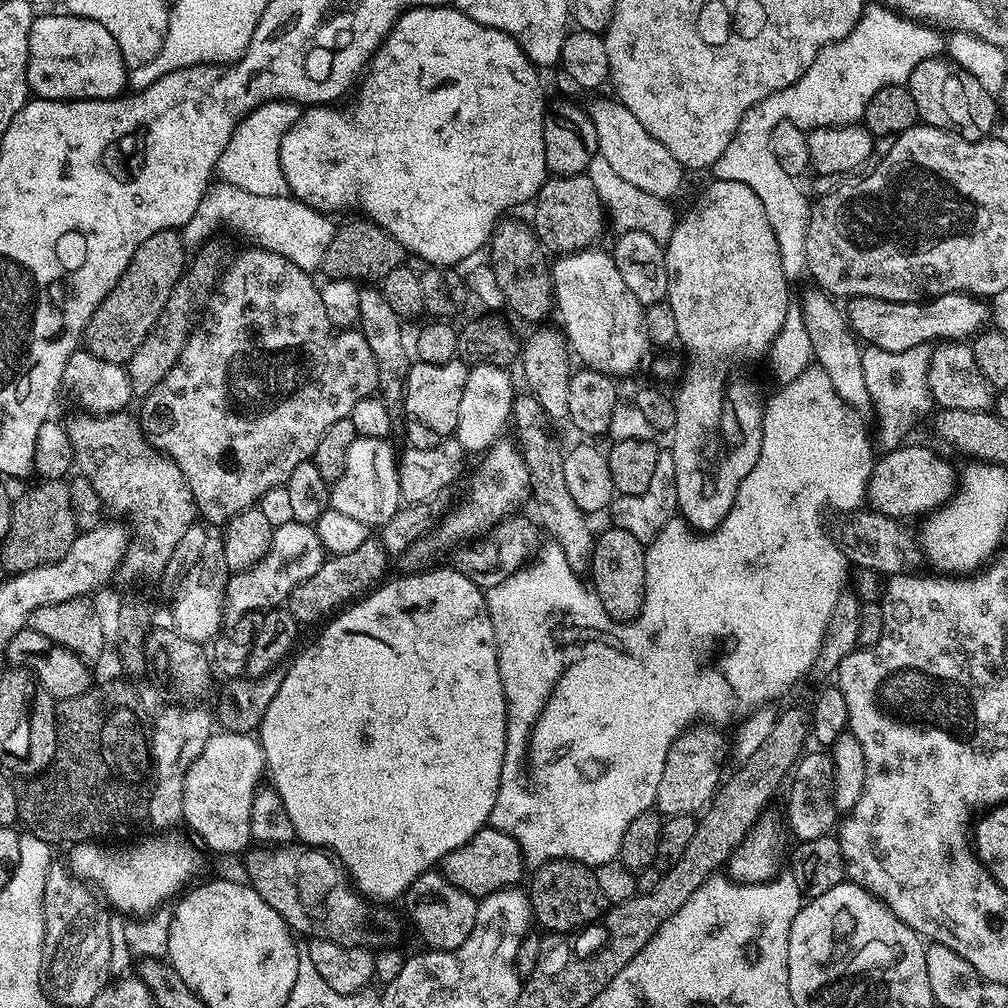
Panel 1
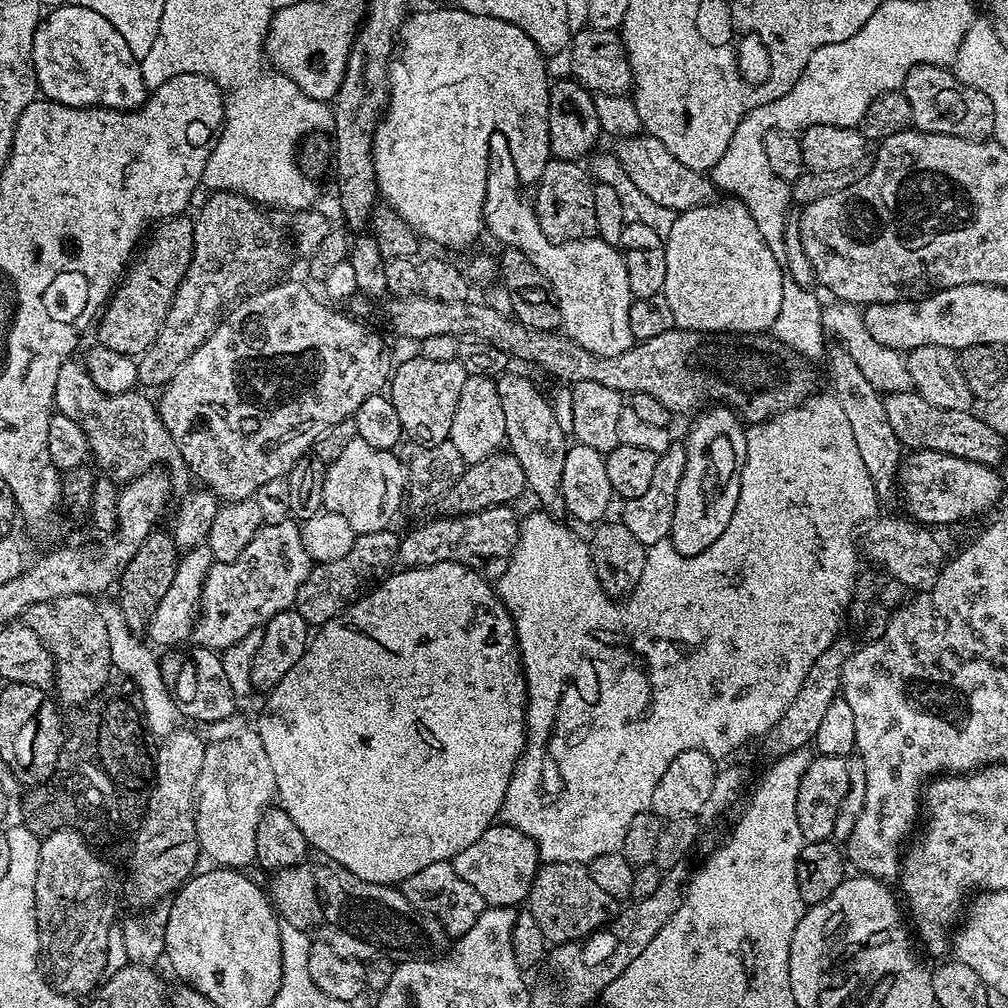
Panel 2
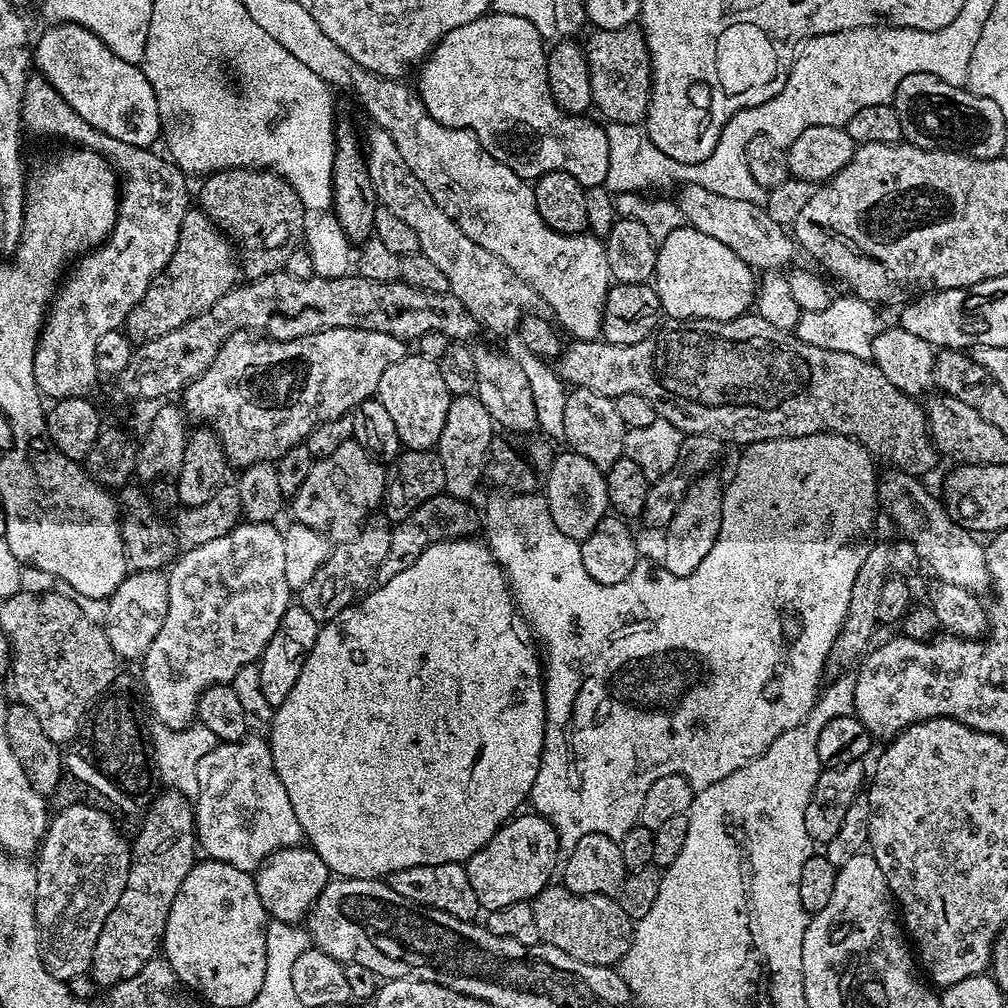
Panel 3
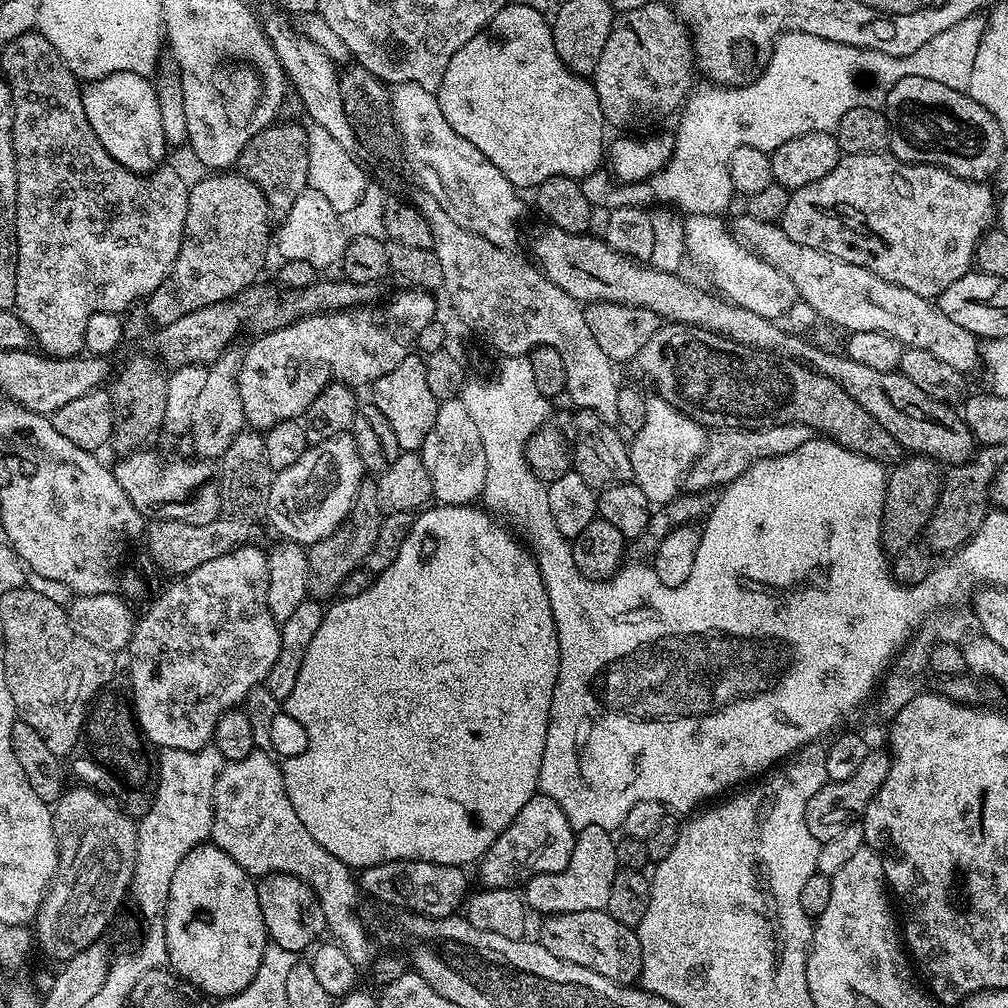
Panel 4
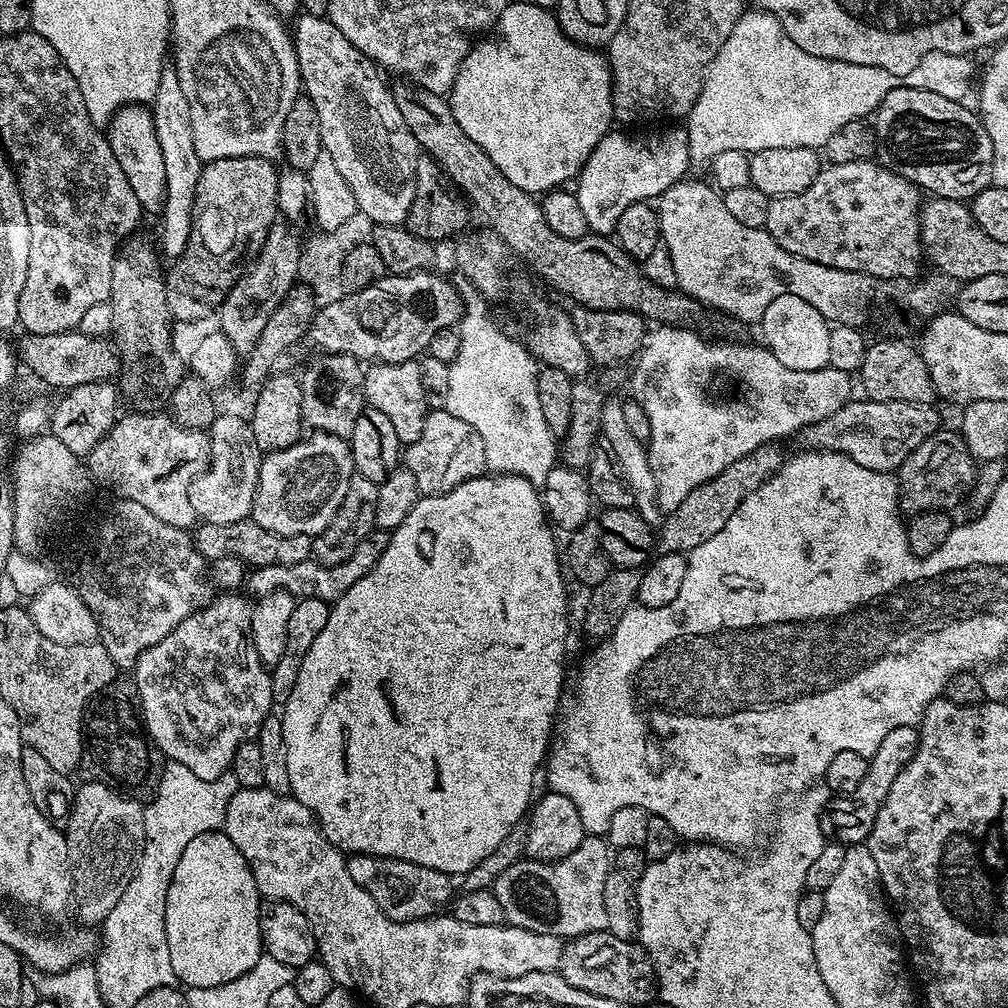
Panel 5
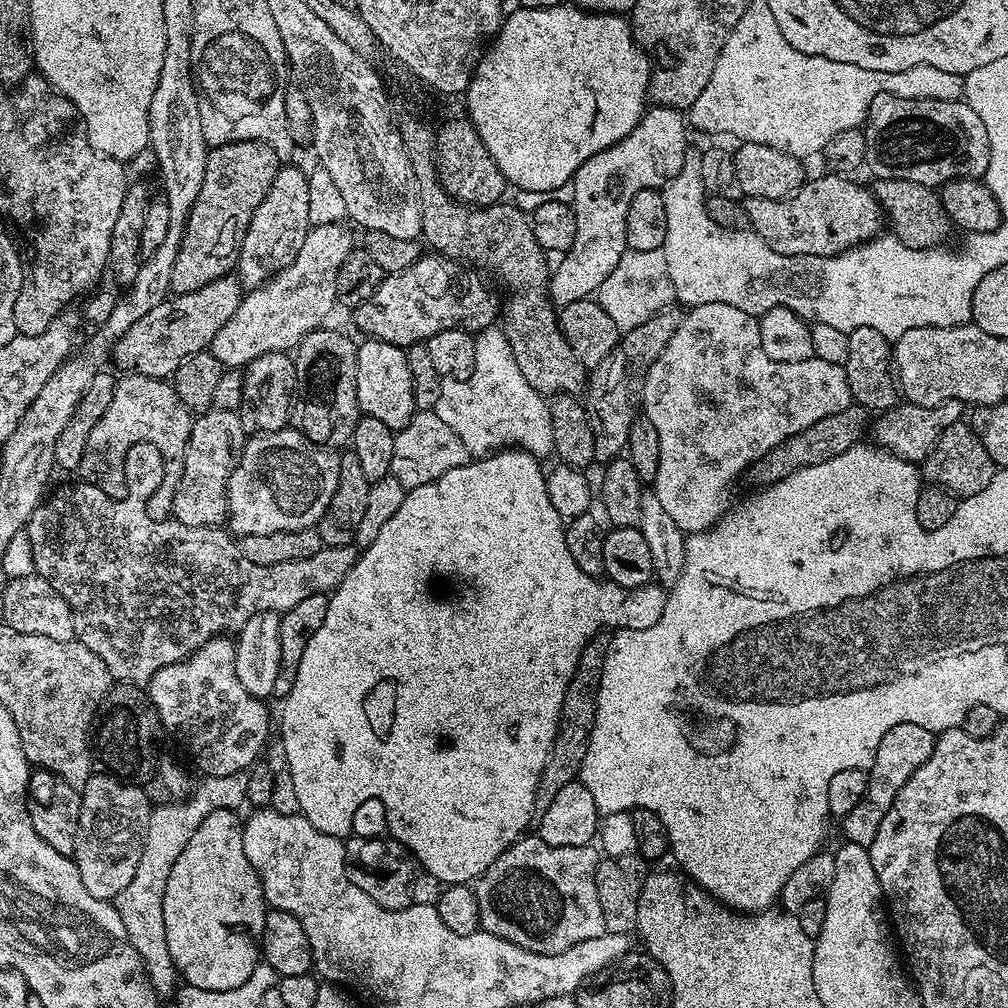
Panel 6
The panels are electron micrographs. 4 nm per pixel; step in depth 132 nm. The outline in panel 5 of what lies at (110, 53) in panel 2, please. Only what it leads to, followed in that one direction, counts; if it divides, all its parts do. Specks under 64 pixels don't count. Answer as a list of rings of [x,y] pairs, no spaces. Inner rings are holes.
[[[125,104],[115,112],[107,125],[106,139],[110,150],[114,152],[114,158],[118,158],[118,166],[122,166],[122,174],[126,174],[126,182],[130,182],[130,190],[134,190],[134,198],[138,198],[141,209],[145,213],[163,213],[166,165],[162,162],[162,150],[158,147],[158,134],[154,134],[151,111],[138,104]]]

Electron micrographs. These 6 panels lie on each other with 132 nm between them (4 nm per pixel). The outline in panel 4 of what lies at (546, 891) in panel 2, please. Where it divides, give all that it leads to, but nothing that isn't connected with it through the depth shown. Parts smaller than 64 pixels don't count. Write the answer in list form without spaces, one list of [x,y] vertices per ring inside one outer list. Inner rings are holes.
[[[574,910],[574,914],[554,914],[543,917],[538,942],[554,958],[574,962],[574,966],[586,966],[594,974],[610,978],[610,982],[632,986],[640,979],[642,970],[642,946],[637,929],[622,926],[606,910]]]

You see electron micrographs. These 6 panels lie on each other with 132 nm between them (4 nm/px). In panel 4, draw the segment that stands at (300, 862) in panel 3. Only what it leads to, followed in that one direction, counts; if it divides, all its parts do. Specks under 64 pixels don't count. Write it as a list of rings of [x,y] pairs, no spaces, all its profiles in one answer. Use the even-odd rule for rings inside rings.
[[[275,872],[257,883],[256,893],[258,906],[262,906],[262,922],[266,926],[271,943],[282,946],[282,950],[289,954],[296,954],[304,951],[307,953],[321,939],[325,931],[324,915],[316,892],[309,884],[296,876]]]

